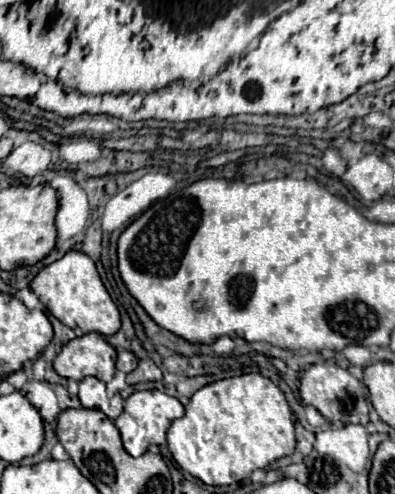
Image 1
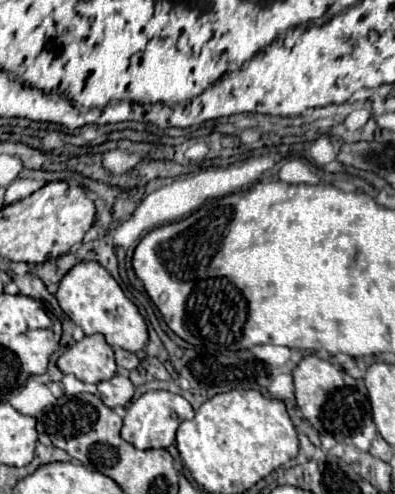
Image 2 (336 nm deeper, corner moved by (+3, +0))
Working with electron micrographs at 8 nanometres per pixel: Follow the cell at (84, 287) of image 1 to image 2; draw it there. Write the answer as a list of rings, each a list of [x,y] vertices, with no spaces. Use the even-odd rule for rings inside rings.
[[[79,262],[75,264],[59,284],[57,300],[63,312],[89,334],[103,334],[109,346],[123,348],[127,352],[139,352],[145,348],[149,334],[143,316],[137,306],[125,296],[115,278],[99,262]]]

